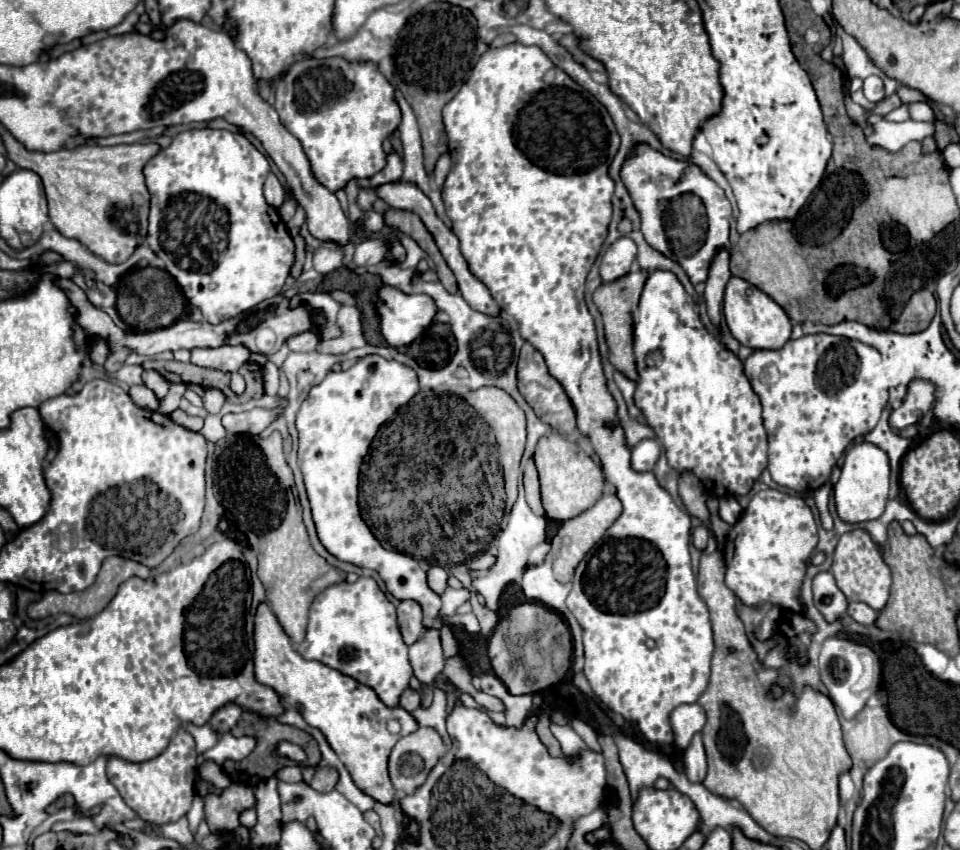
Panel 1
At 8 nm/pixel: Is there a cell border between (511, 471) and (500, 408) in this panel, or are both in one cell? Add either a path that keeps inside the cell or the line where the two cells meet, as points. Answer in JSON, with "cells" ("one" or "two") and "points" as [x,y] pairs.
{"cells":"one","points":[[513,439]]}

